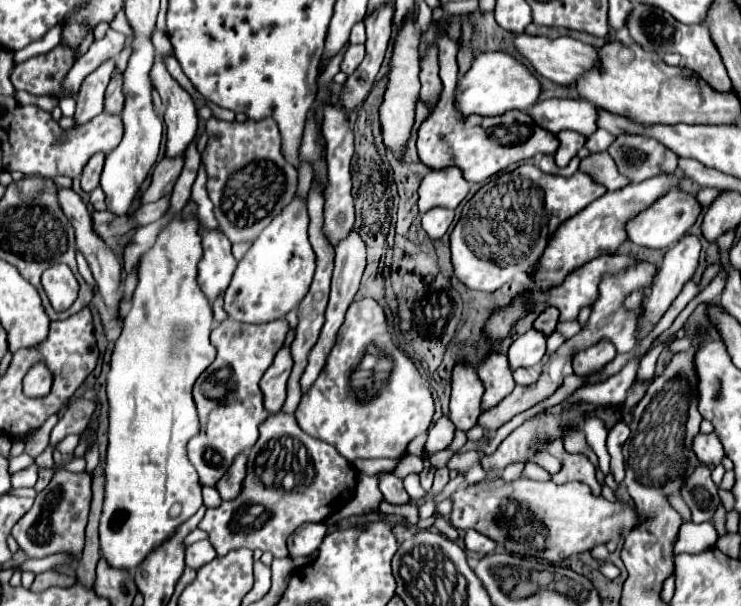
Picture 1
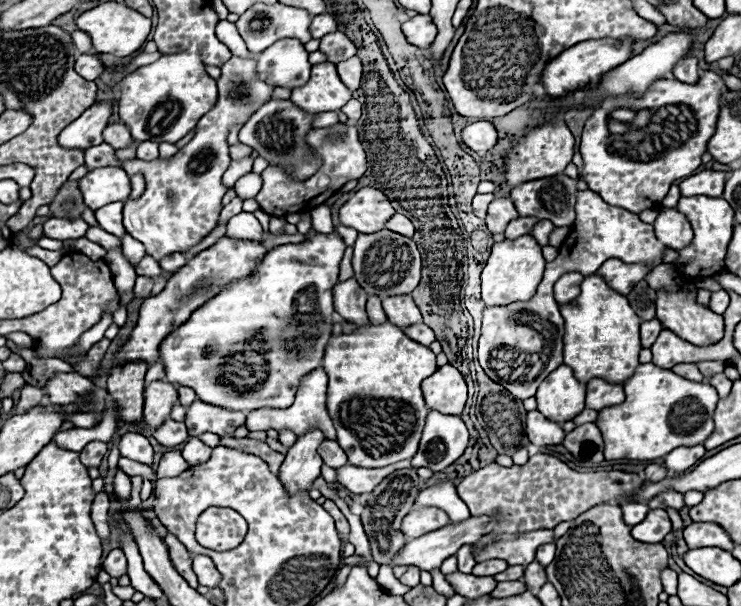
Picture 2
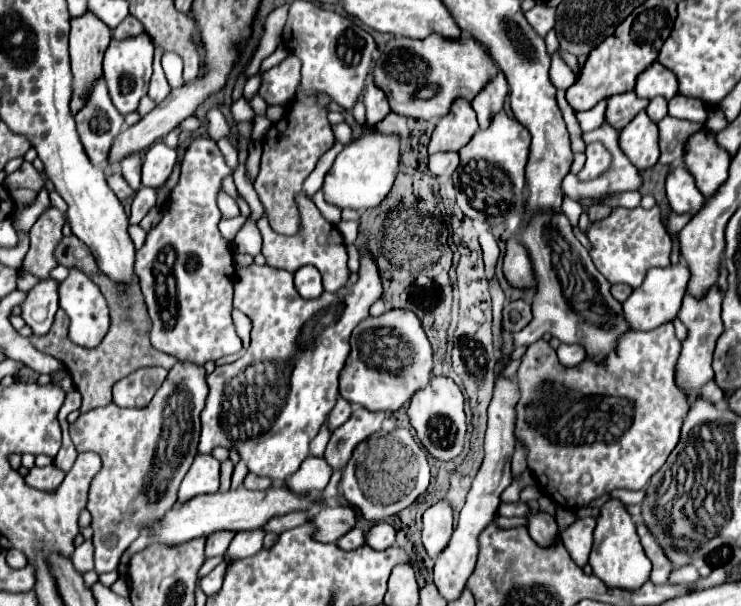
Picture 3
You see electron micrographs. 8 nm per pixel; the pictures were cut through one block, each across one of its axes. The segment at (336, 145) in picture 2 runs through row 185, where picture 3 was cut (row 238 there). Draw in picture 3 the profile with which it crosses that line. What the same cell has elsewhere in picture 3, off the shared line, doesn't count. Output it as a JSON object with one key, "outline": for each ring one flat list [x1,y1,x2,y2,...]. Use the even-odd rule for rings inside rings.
{"outline":[[300,194,296,198,296,202,300,208,300,218,302,218,302,230,296,236,282,236,282,234,270,230,270,224,264,216,258,220,258,230,262,232,262,240,264,240,262,254,266,256,268,266,282,268,288,272,296,272,300,266,306,266,306,264,316,266,322,274,324,290,326,292,338,292,342,286,346,286,346,282,350,278,348,250,346,250,344,238,342,238,340,230,320,214,320,210,314,206,314,202,308,196]]}

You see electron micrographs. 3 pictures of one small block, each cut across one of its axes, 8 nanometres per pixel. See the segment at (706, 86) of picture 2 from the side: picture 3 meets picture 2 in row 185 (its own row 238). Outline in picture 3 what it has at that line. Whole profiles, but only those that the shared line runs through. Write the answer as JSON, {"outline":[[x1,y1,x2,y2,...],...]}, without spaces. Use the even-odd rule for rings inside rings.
{"outline":[[658,204,650,210,642,206,614,208,610,216,592,222,586,236,592,244,590,258,610,284,628,284,630,288,638,288,650,268,670,266,672,238,664,228,662,208]]}

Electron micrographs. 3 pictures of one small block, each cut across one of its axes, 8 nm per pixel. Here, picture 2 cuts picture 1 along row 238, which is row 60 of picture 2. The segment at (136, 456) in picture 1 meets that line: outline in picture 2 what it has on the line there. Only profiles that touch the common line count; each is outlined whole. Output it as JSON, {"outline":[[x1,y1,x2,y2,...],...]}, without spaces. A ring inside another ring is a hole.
{"outline":[[178,52,164,54,156,62,126,74,120,82,120,122,124,122,132,138,138,142,178,142,186,136,198,120,214,108,218,100,216,82,206,74,198,54]]}

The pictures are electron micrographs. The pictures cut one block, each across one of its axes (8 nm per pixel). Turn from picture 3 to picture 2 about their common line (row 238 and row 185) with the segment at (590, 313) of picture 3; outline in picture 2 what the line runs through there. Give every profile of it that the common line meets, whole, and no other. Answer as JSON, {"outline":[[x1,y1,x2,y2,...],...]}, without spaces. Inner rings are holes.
{"outline":[[556,174,516,186,510,198,520,216,550,220,554,226,572,226,576,220,576,194,578,180]]}

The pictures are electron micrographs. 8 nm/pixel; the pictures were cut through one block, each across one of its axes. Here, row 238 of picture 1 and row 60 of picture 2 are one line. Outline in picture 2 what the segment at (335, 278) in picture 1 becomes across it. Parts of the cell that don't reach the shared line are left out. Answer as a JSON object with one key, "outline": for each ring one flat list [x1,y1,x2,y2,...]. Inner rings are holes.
{"outline":[[352,56,344,62,336,64,338,74,342,78,342,82,350,88,350,90,358,90,360,86,360,78,362,78,362,60,358,56]]}

